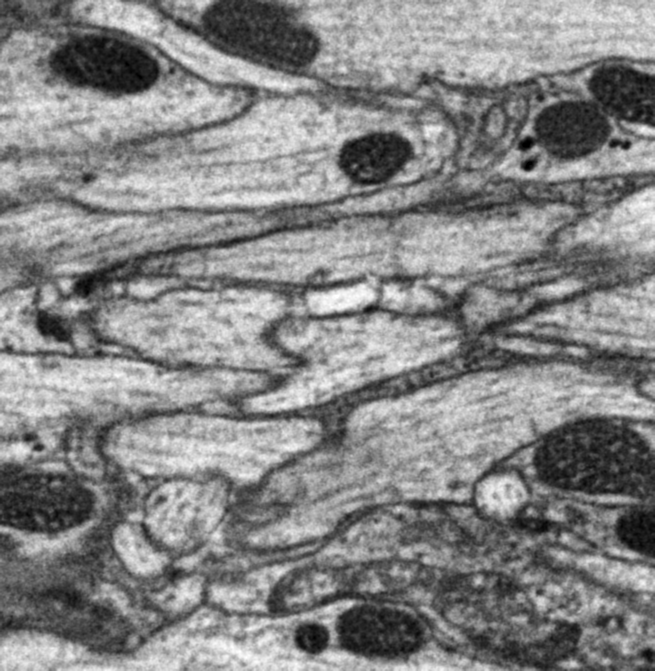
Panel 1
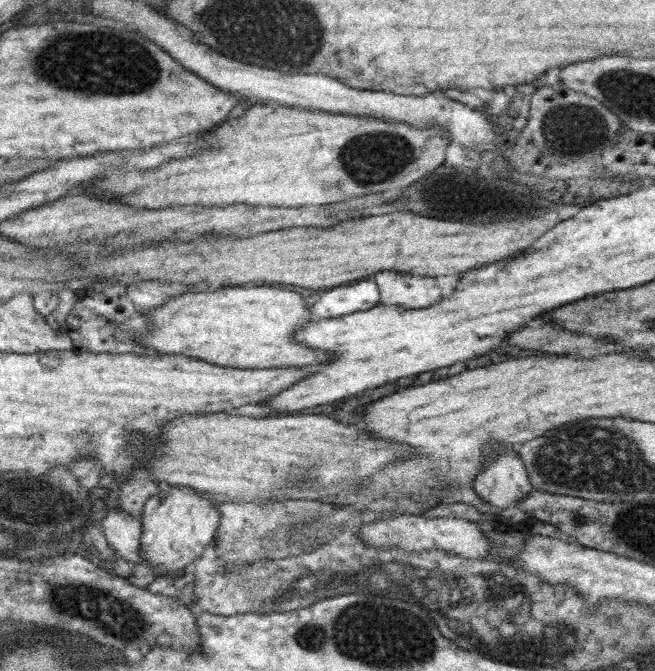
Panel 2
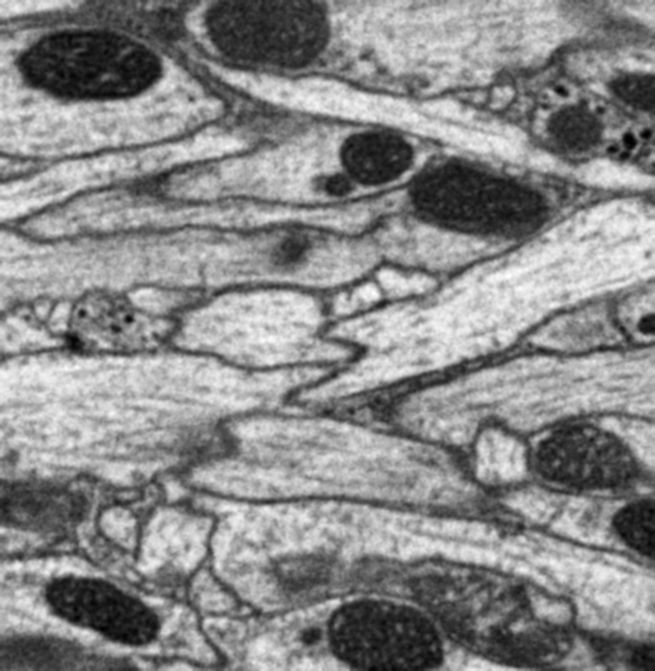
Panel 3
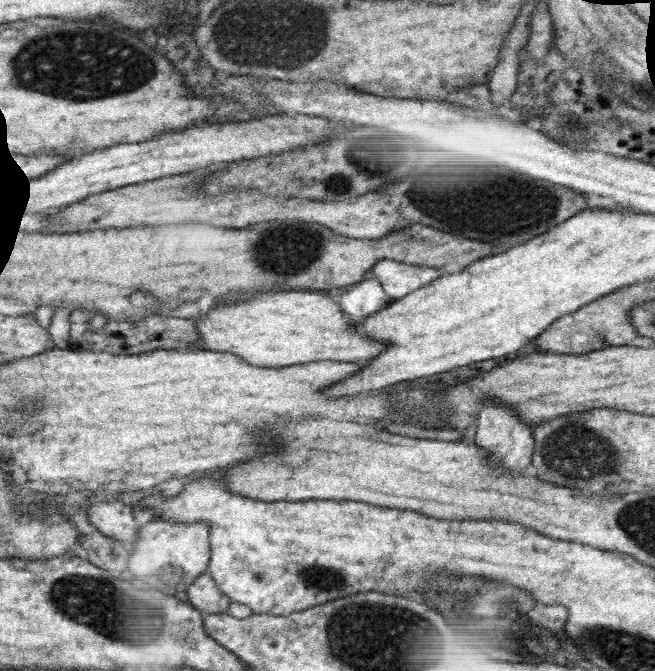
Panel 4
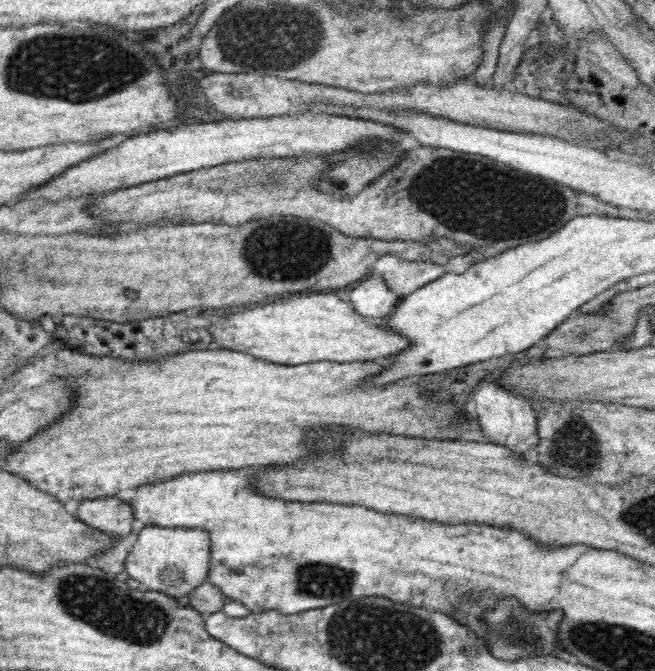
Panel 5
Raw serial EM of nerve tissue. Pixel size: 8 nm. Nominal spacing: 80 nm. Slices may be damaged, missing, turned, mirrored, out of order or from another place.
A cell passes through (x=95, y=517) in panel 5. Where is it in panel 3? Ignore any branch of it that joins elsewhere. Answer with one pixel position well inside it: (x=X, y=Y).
(x=118, y=524)

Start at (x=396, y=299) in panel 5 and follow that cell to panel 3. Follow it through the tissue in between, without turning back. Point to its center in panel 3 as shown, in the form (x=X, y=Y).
(x=367, y=295)

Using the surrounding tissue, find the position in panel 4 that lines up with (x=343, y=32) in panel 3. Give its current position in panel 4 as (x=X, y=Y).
(x=343, y=32)

